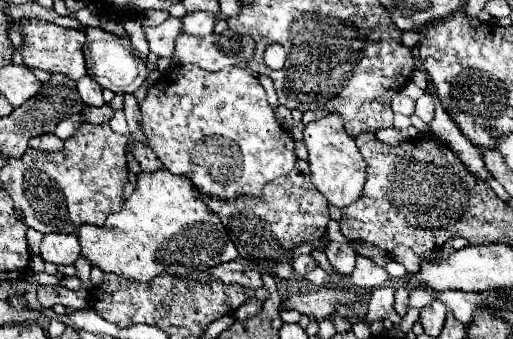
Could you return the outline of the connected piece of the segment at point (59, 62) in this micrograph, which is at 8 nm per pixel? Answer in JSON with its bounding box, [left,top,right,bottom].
[20,20,86,80]

